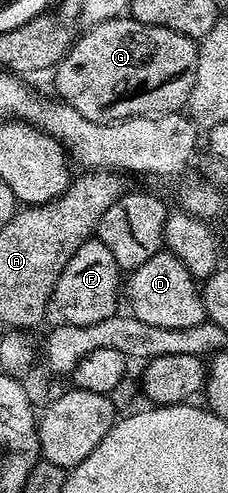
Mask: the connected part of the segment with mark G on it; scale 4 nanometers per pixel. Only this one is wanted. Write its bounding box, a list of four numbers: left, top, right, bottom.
[53,17,198,123]

